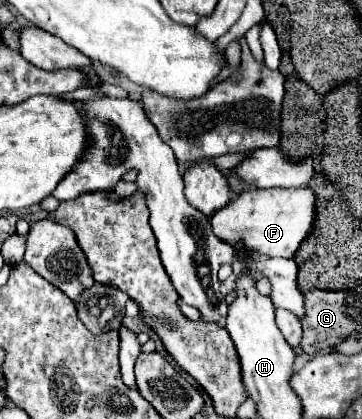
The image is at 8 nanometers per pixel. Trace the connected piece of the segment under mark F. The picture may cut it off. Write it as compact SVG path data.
M310 187L244 191L236 201L230 201L210 219L214 233L230 245L234 245L236 239L242 239L250 251L286 259L296 255L300 243L312 233L314 221L316 193Z

